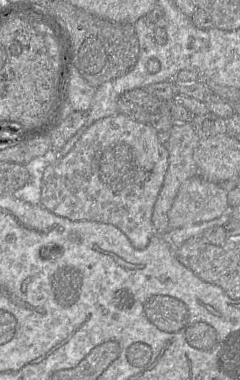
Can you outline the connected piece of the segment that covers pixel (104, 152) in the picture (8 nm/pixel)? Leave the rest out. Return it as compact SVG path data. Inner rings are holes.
M118 113L94 122L71 151L47 166L41 179L40 205L72 221L95 221L120 229L138 250L145 249L154 236L152 214L168 170L168 151L148 123Z

